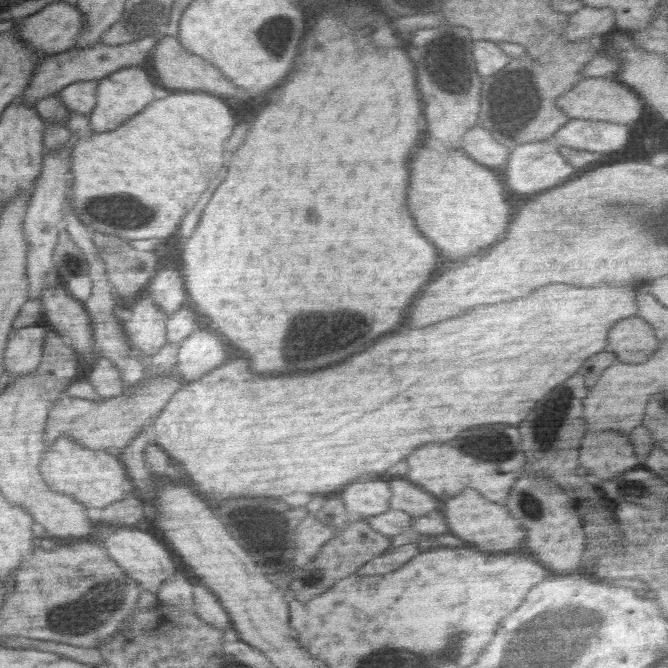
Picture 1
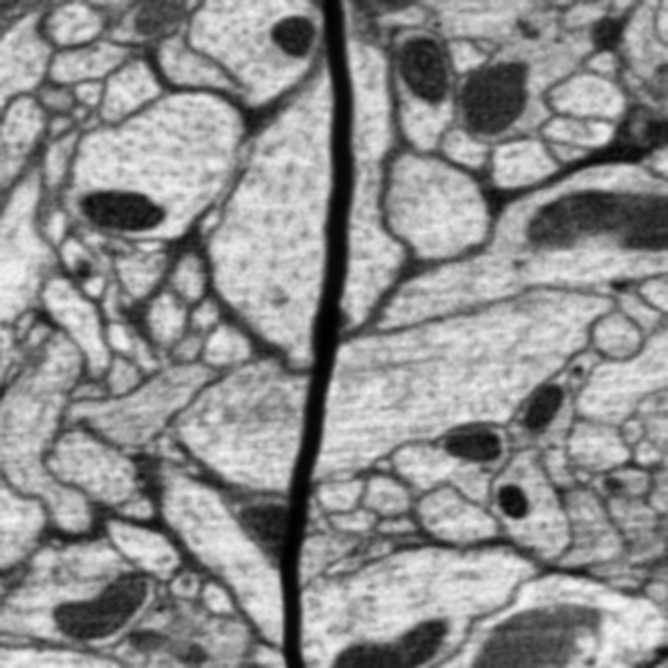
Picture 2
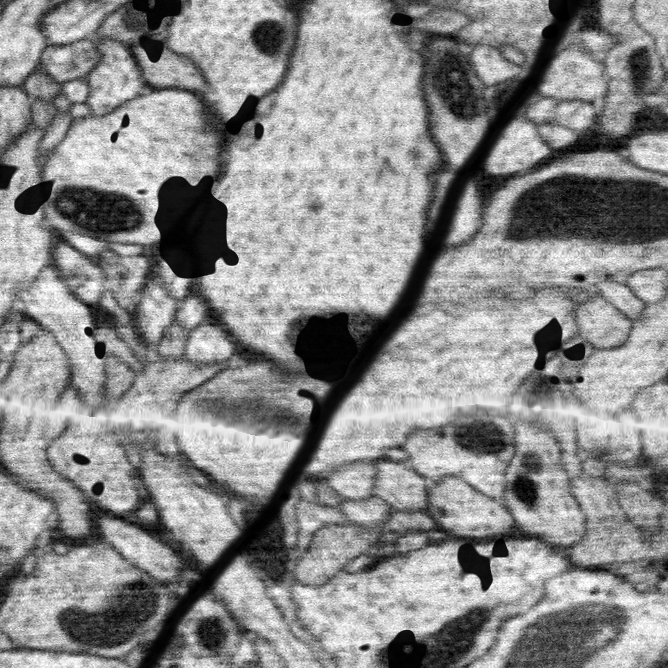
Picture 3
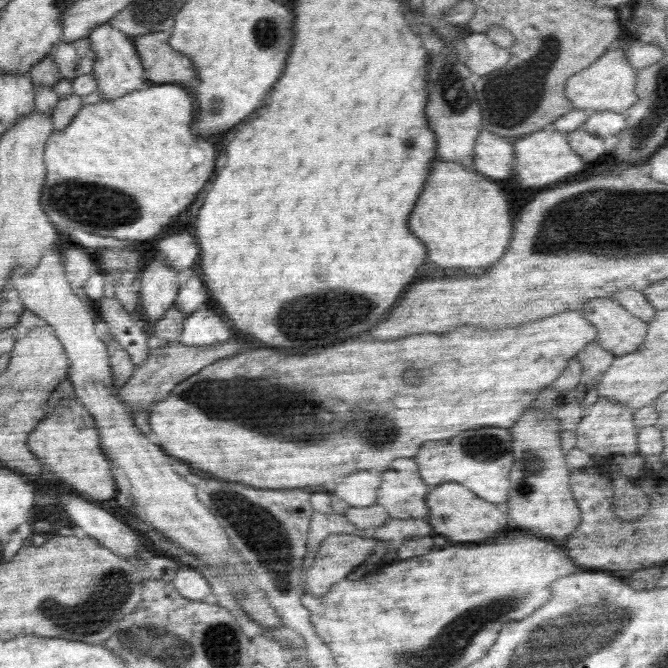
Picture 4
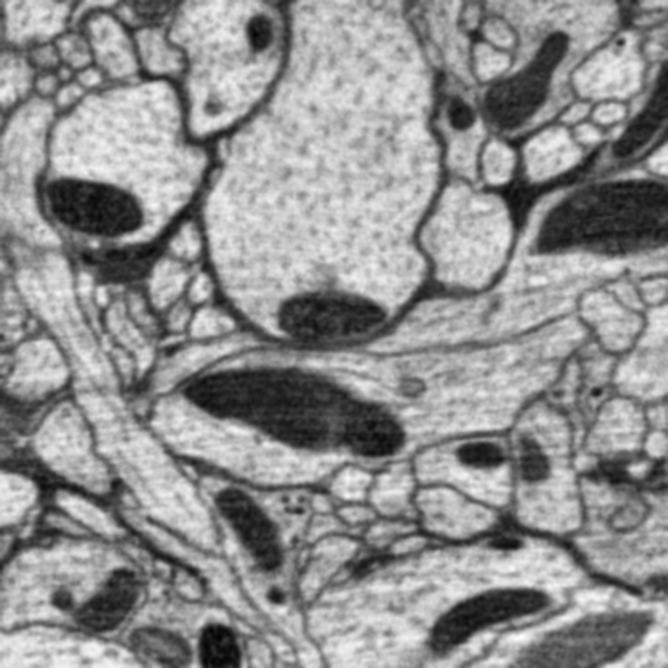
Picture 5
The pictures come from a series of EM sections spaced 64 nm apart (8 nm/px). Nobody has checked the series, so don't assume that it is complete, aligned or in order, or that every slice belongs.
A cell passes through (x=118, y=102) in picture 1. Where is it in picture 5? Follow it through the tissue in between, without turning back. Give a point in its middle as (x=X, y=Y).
(x=114, y=52)

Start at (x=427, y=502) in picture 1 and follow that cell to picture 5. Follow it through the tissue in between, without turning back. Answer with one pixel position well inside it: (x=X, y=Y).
(x=390, y=493)

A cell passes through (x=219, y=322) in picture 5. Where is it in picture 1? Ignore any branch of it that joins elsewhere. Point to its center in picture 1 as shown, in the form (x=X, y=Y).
(x=201, y=352)

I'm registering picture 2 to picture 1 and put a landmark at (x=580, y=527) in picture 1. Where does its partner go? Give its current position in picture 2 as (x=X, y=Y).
(x=567, y=526)

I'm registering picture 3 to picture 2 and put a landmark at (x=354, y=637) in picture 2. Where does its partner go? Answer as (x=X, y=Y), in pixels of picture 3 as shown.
(x=386, y=634)

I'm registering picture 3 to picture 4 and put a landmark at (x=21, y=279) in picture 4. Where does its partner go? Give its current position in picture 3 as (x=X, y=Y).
(x=19, y=283)

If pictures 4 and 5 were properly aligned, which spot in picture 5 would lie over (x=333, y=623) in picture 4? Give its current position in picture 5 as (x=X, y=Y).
(x=323, y=625)

